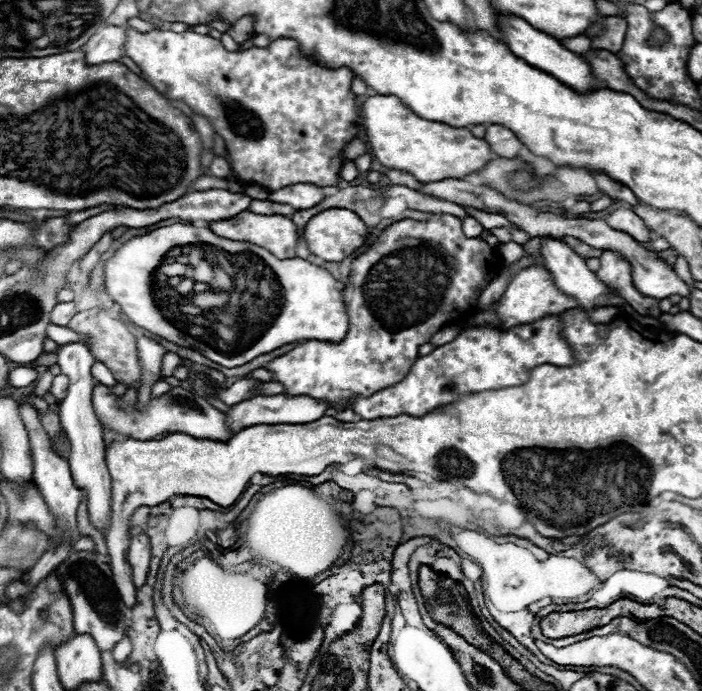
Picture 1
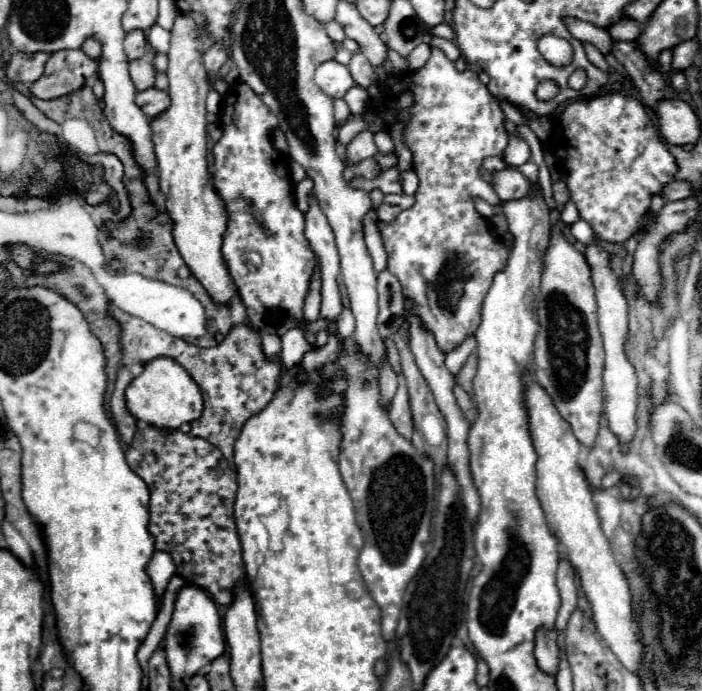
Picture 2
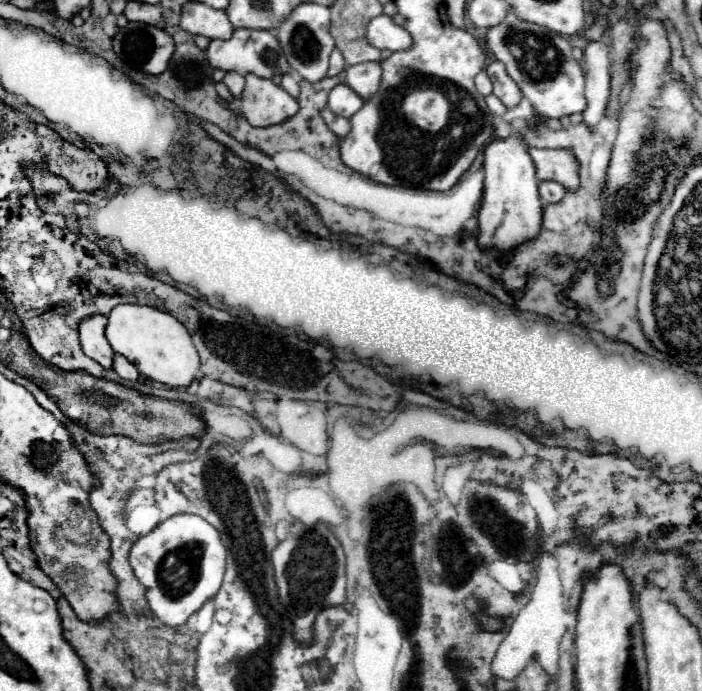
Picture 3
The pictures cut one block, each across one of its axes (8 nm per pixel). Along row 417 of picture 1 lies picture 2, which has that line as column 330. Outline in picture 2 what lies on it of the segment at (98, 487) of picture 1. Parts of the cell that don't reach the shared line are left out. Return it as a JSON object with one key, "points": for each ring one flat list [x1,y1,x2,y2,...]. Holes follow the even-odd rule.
{"points":[[328,60,320,64,316,68,314,80,316,80,316,86,332,98,342,98,348,92,348,88,354,86,354,80,348,68,344,64,338,64,336,60]]}

